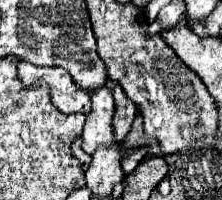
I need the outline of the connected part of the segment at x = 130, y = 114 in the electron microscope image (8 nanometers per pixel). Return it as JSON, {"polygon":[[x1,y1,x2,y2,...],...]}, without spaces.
{"polygon":[[118,83,114,85,114,101,116,101,114,137,116,137,116,143,122,143,126,139,126,135,130,133,132,121,136,117,136,105,126,97,124,89]]}

